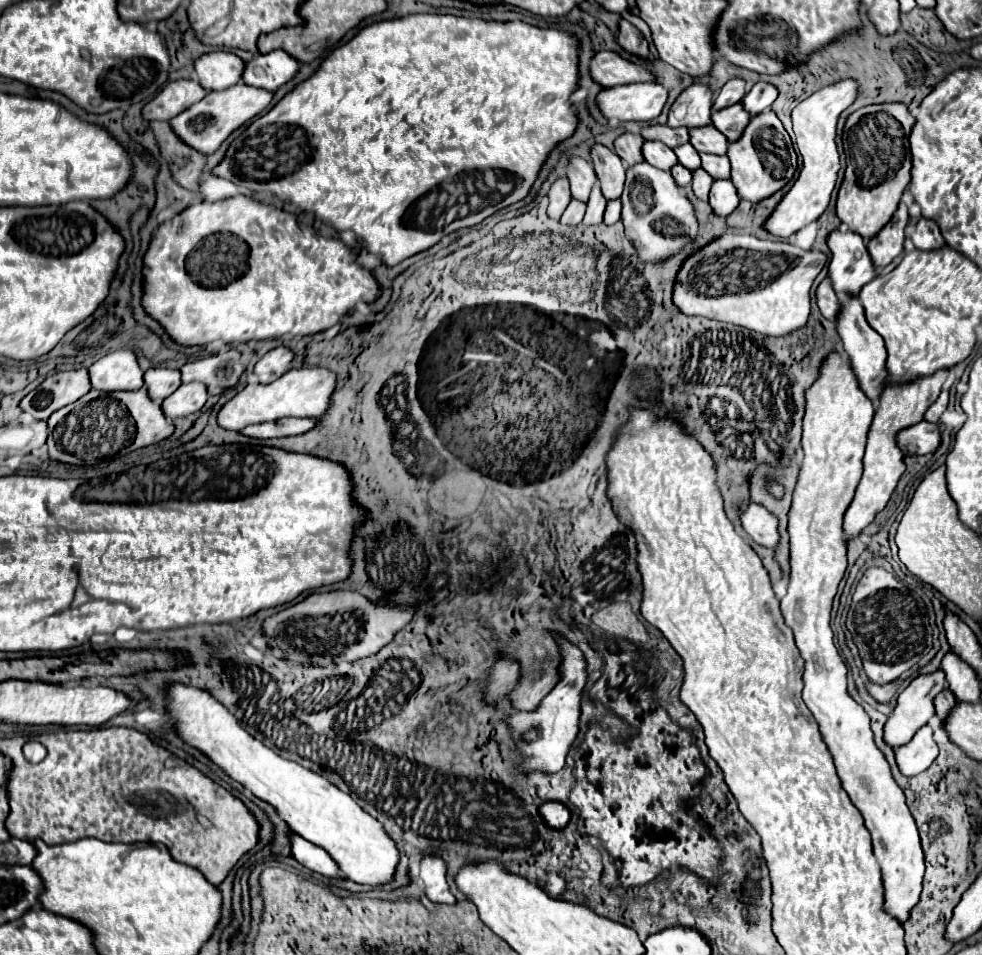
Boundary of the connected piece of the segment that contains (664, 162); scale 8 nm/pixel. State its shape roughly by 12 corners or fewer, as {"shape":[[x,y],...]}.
{"shape":[[645,142],[643,158],[669,172],[677,156],[663,142]]}

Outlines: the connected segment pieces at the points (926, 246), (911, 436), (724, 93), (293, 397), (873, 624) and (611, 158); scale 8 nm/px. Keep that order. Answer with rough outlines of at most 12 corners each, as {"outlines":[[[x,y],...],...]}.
{"outlines":[[[921,218],[911,236],[921,250],[945,244],[937,222]],[[917,422],[895,436],[905,456],[929,454],[939,442],[937,424]],[[733,78],[721,88],[715,110],[741,102],[745,82]],[[293,368],[247,384],[219,412],[243,430],[285,416],[321,416],[337,388],[329,368]],[[867,568],[847,628],[875,684],[931,650],[921,596]],[[601,144],[591,148],[595,174],[607,200],[619,200],[625,166]]]}

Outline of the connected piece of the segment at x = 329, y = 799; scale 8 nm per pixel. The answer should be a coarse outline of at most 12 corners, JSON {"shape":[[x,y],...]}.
{"shape":[[173,684],[181,738],[327,850],[345,878],[393,882],[383,824],[257,742],[207,692]]}

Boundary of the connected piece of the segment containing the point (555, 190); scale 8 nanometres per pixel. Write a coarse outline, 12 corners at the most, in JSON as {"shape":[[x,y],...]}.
{"shape":[[567,178],[555,180],[549,190],[547,216],[559,220],[571,202]]}

